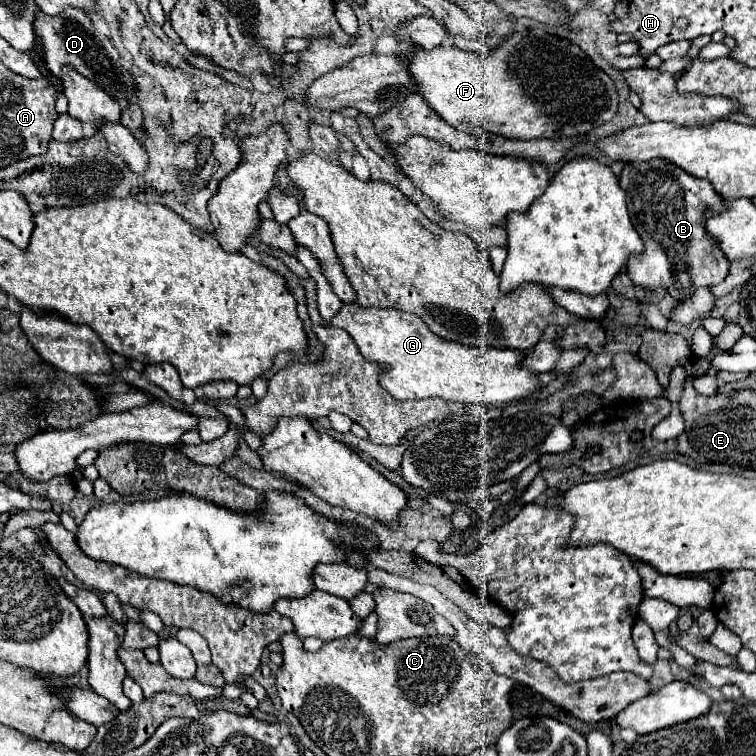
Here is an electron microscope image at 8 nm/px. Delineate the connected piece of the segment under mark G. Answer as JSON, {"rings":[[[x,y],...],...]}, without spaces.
{"rings":[[[343,303],[333,317],[333,327],[341,327],[351,335],[363,359],[389,367],[379,373],[379,385],[401,401],[443,397],[451,401],[501,407],[539,389],[537,375],[521,367],[525,353],[517,349],[495,349],[489,345],[467,347],[455,341],[445,341],[431,333],[423,319],[413,313]]]}

